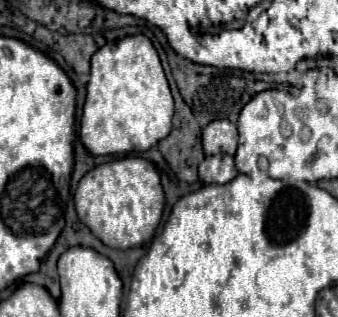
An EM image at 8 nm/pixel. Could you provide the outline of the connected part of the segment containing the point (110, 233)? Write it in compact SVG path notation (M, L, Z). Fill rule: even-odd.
M122 157L86 173L74 193L80 221L108 247L130 249L148 243L162 219L164 191L156 167L142 157Z

